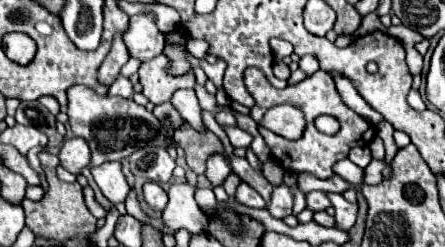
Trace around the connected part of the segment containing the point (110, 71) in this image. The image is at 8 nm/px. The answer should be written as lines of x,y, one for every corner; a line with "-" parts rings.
121,34
113,36
113,46
111,46
111,52
107,54
107,58
103,60
101,68
99,68
99,80
107,86
113,84
115,76
119,74
121,66
129,60
129,52
125,48
125,42
121,40

